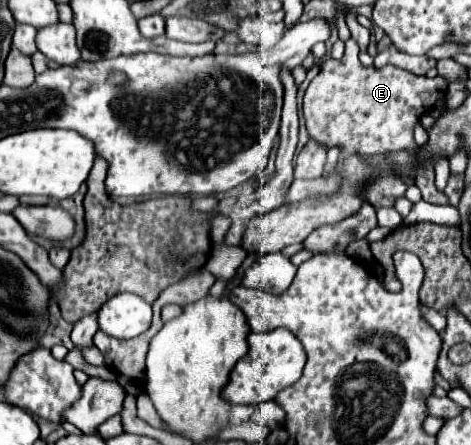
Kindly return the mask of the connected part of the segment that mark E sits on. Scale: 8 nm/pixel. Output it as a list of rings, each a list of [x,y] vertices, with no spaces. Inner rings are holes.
[[[349,39],[345,43],[343,59],[325,61],[319,75],[309,83],[303,97],[309,137],[327,145],[327,149],[339,145],[343,157],[351,153],[375,155],[401,149],[417,153],[419,147],[413,139],[413,125],[433,107],[437,97],[445,95],[447,81],[443,77],[429,79],[397,67],[365,69],[357,55],[359,47]]]

